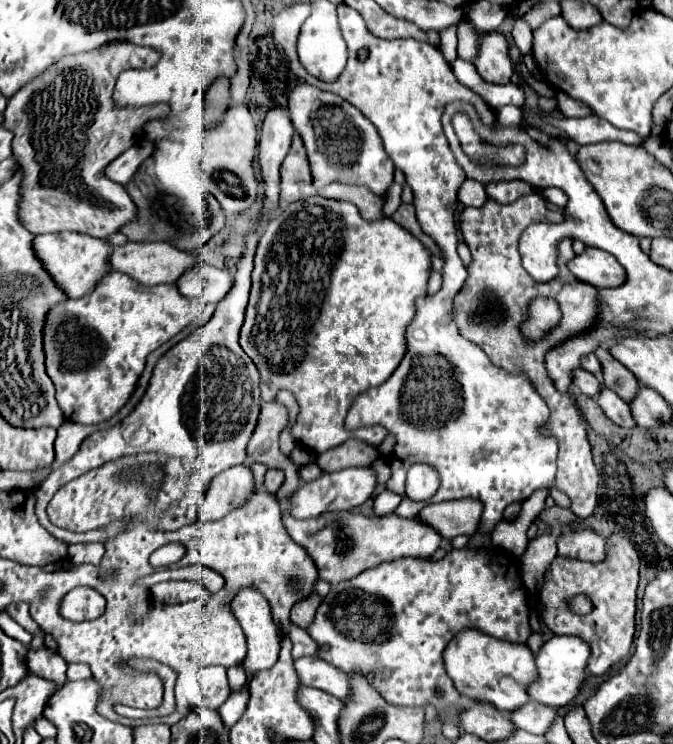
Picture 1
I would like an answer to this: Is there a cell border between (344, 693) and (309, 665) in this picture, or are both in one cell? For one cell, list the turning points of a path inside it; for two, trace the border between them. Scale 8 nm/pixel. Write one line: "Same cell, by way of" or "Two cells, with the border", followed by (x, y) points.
Same cell, by way of (327, 672)

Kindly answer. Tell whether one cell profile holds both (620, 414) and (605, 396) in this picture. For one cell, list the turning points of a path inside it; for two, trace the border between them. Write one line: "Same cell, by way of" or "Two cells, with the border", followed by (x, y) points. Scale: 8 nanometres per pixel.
Same cell, by way of (610, 407)

